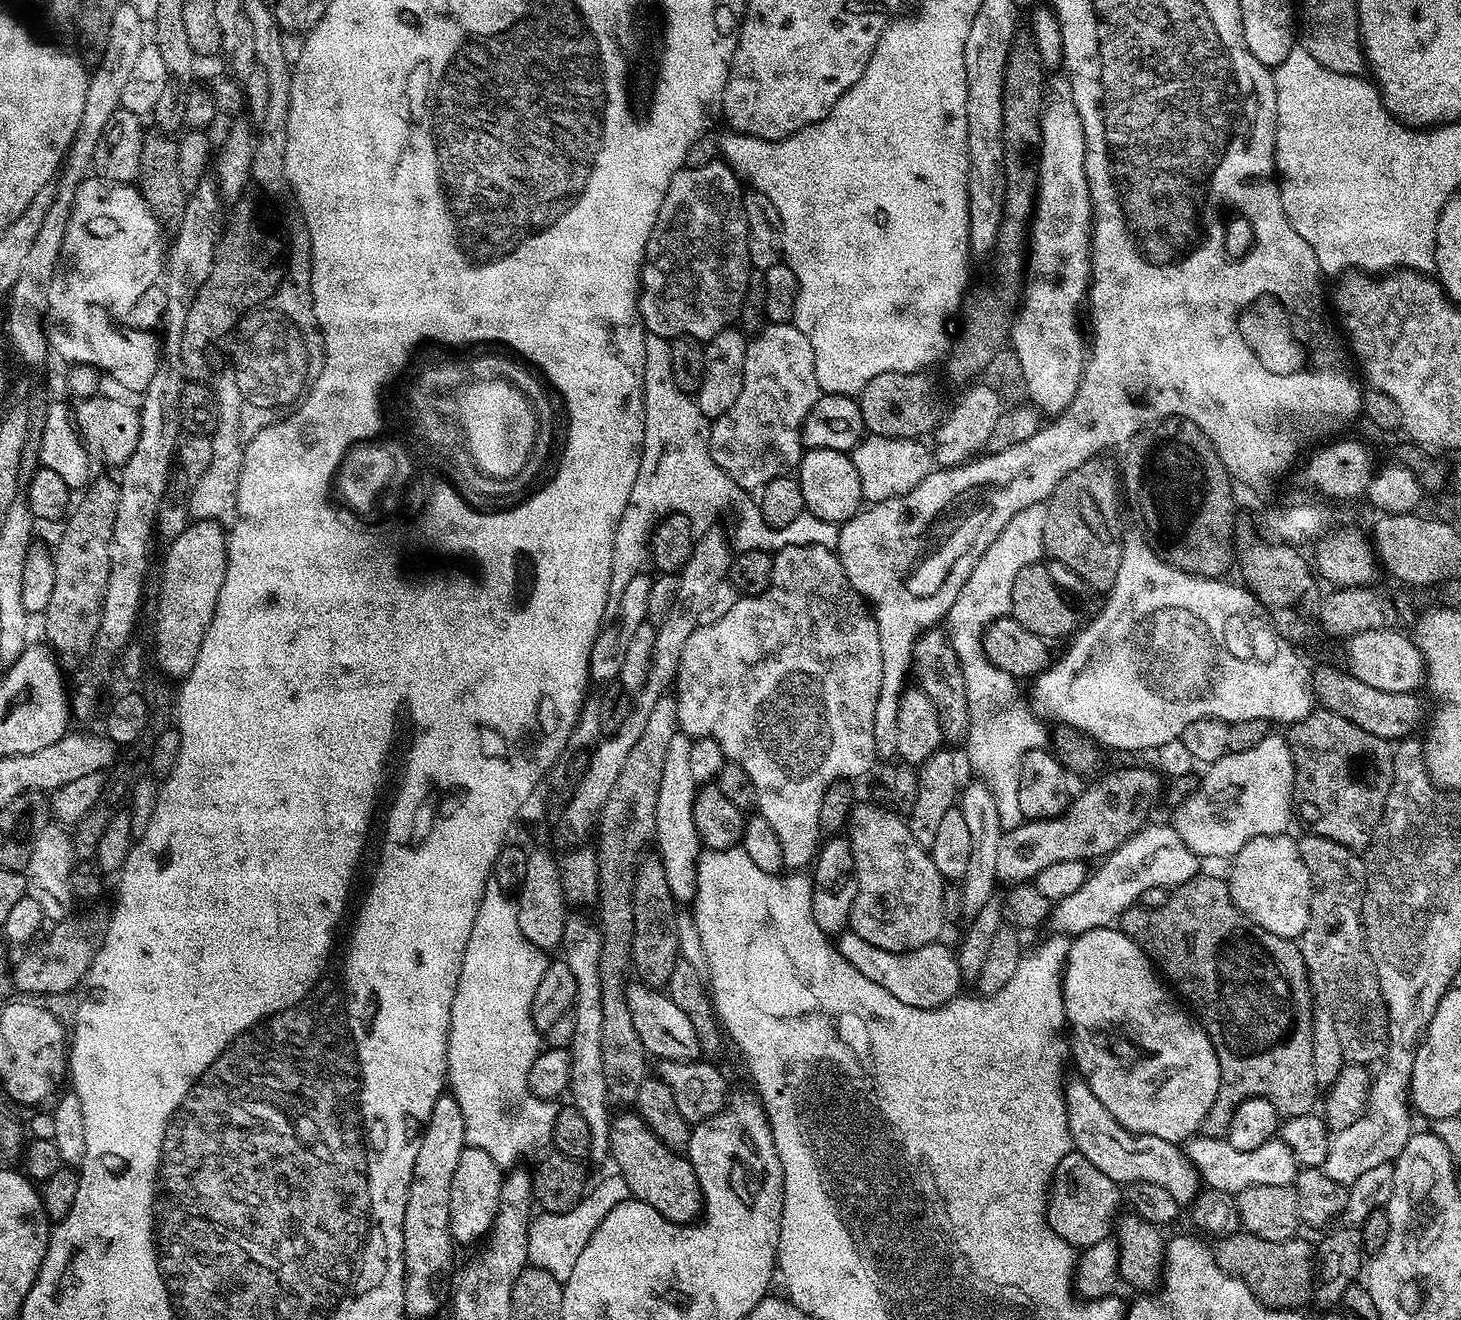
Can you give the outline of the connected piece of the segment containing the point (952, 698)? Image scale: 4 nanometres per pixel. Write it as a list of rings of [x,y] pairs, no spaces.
[[[929,630],[916,640],[912,651],[912,672],[920,679],[918,681],[920,691],[928,695],[930,702],[934,702],[934,710],[938,712],[938,722],[944,740],[947,743],[963,745],[967,741],[970,730],[966,682],[949,637],[943,631],[941,632]]]

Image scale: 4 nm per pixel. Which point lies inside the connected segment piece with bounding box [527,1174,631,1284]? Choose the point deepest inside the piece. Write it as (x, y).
(555, 1240)

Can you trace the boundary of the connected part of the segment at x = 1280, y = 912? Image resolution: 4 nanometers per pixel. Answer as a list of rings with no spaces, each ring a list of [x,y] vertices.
[[[1291,835],[1259,836],[1231,861],[1232,873],[1226,876],[1232,903],[1247,920],[1284,940],[1300,938],[1310,922],[1311,876],[1302,862],[1296,840]]]

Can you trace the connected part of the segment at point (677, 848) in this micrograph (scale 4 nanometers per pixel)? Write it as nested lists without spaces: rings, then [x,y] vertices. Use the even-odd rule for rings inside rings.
[[[677,734],[666,750],[666,764],[662,766],[662,784],[658,790],[656,806],[656,834],[658,855],[666,870],[666,882],[670,882],[670,894],[677,905],[691,905],[696,898],[696,865],[700,862],[702,845],[700,835],[694,826],[692,807],[696,801],[698,785],[690,770],[690,746],[693,741],[683,734]]]

